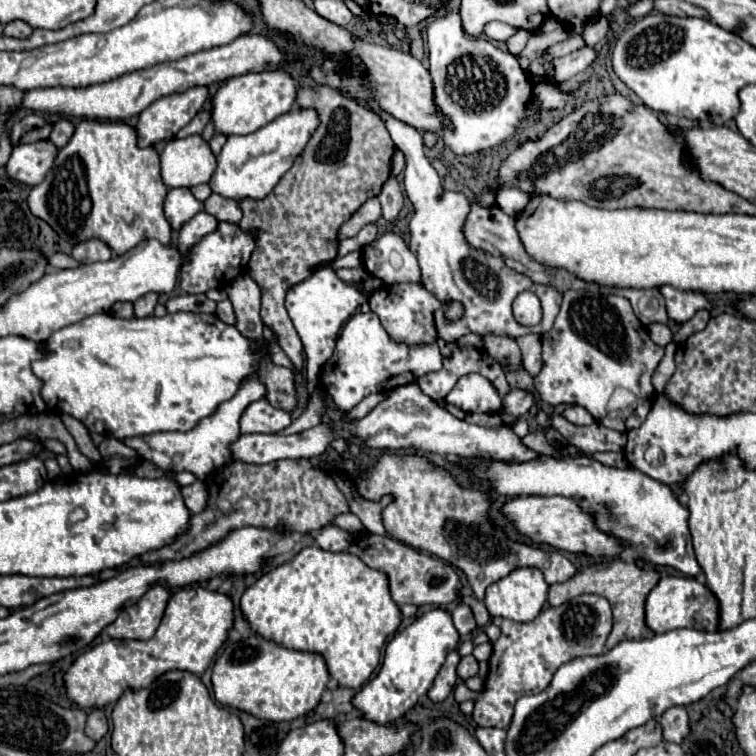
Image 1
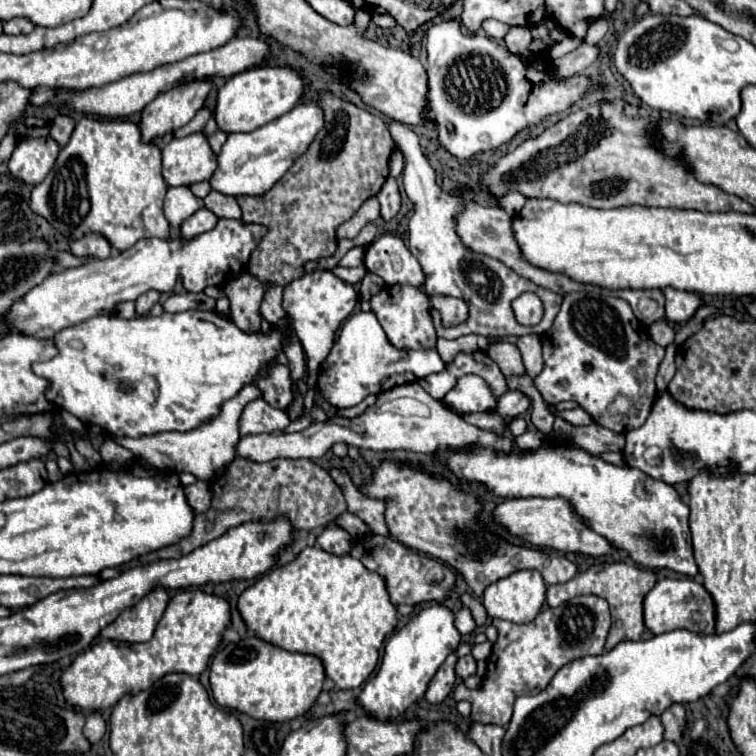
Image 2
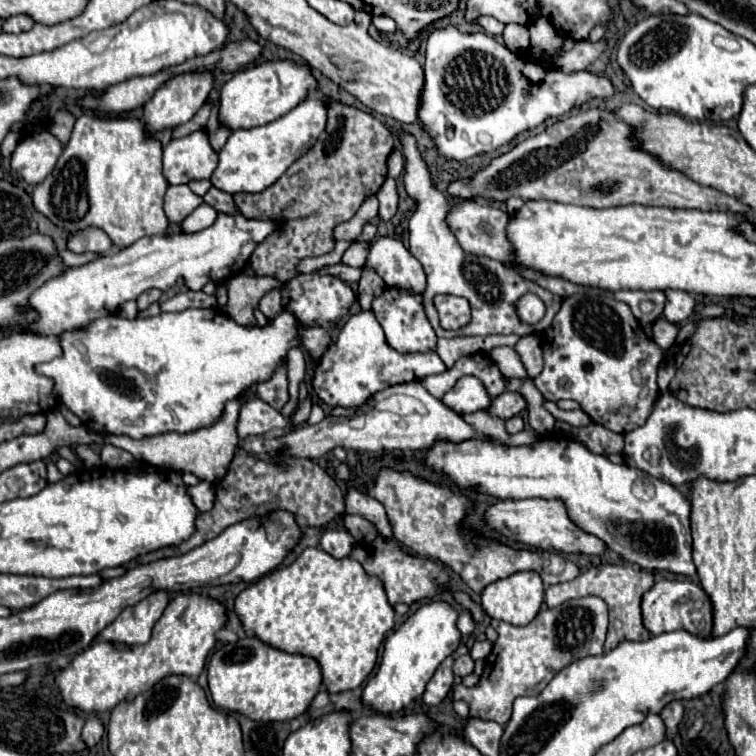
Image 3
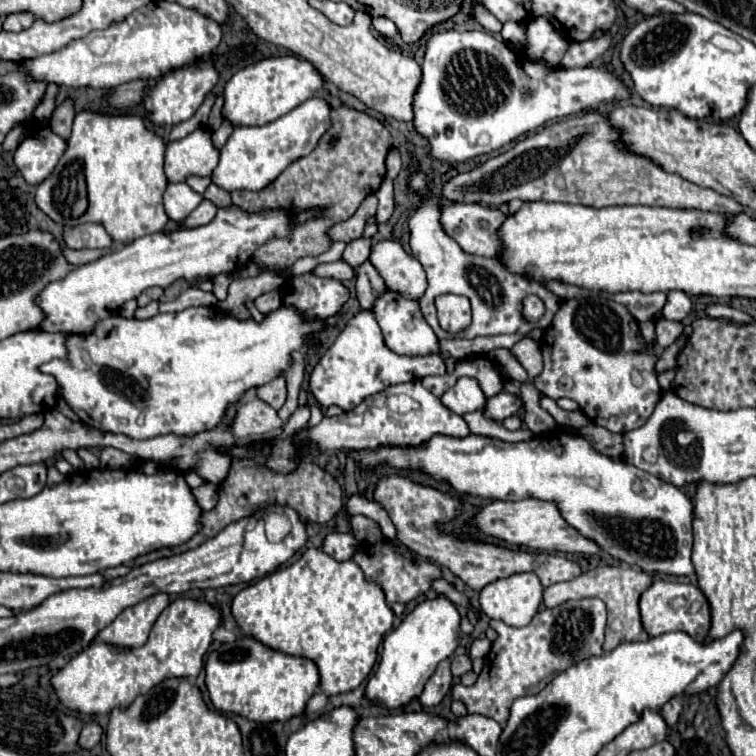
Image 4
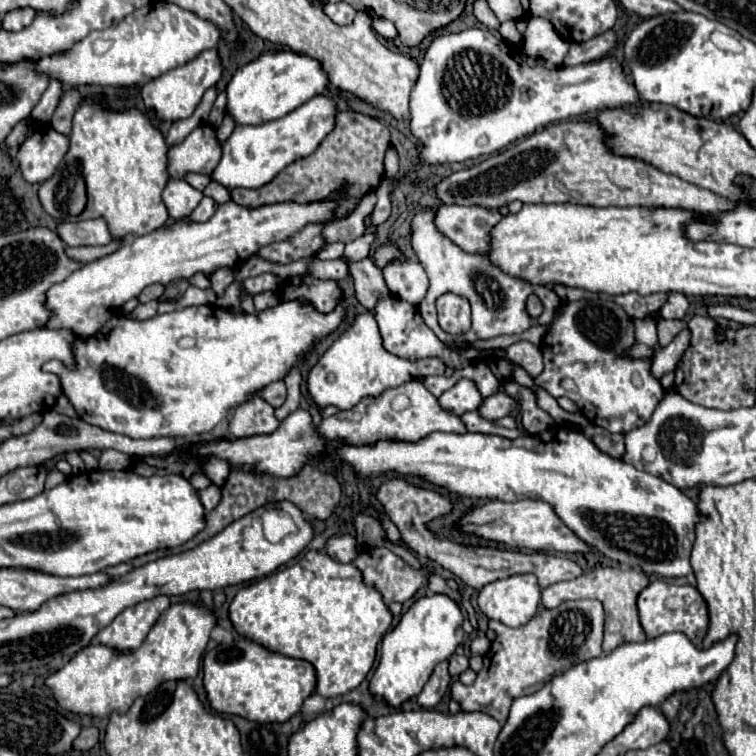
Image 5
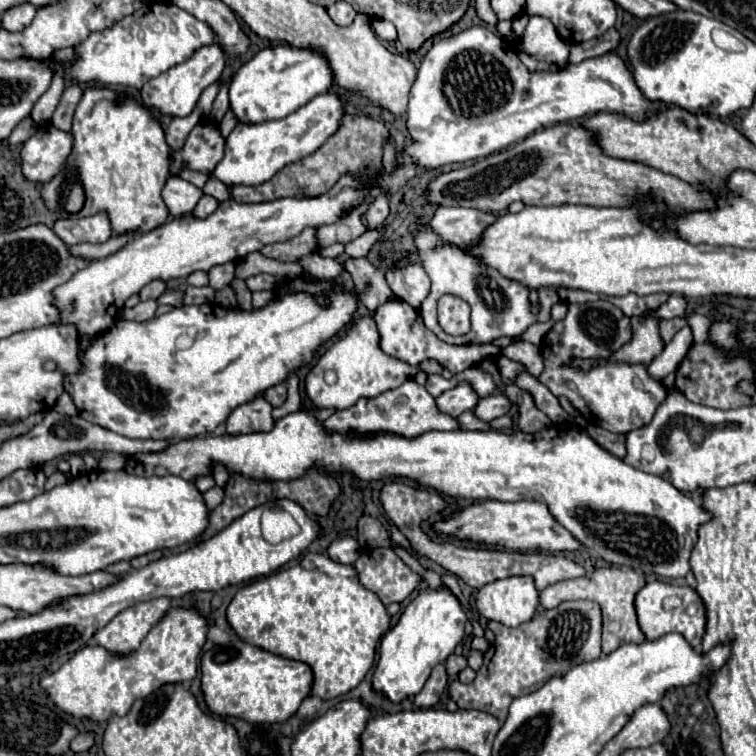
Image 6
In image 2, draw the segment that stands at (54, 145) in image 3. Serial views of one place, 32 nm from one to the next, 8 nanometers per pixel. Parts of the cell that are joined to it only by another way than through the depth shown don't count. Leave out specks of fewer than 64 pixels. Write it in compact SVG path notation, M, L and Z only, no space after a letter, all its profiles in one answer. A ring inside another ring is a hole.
M40 136L36 140L20 140L10 156L8 168L26 184L36 186L52 170L58 154L60 144L56 144L56 140L52 140L50 136Z

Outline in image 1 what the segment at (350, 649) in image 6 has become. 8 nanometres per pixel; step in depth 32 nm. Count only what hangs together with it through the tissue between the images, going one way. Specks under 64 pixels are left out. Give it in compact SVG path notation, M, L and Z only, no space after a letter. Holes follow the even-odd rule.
M320 546L302 548L290 562L262 574L240 598L240 610L250 628L288 650L316 652L326 660L328 674L340 688L360 688L376 670L380 648L400 626L400 610L392 602L386 574L368 568L350 552L326 552Z

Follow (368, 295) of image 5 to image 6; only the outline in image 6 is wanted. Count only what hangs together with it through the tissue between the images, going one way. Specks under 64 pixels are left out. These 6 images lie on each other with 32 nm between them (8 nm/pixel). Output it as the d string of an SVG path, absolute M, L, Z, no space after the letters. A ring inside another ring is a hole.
M348 258L348 260L344 260L344 268L354 278L354 286L358 288L360 302L368 310L376 310L380 304L384 304L384 300L396 300L394 292L386 284L384 272L378 270L376 266L372 266L368 260Z

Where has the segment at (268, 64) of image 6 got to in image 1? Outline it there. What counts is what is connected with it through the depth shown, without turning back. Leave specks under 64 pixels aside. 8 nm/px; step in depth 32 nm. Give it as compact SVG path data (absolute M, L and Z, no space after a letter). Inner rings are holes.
M282 68L234 76L232 80L226 80L214 96L212 122L216 126L216 132L226 134L226 136L256 132L264 124L268 124L274 118L292 110L296 92L298 92L298 82L294 80L294 76L290 72L286 72Z

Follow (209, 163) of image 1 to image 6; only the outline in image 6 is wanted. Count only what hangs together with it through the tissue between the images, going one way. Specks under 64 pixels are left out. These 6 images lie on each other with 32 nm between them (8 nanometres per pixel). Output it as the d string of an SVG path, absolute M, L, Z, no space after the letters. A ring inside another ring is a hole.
M204 120L202 124L196 124L184 148L172 154L172 174L178 174L182 166L212 174L224 156L224 144L226 140L222 138L216 122Z

